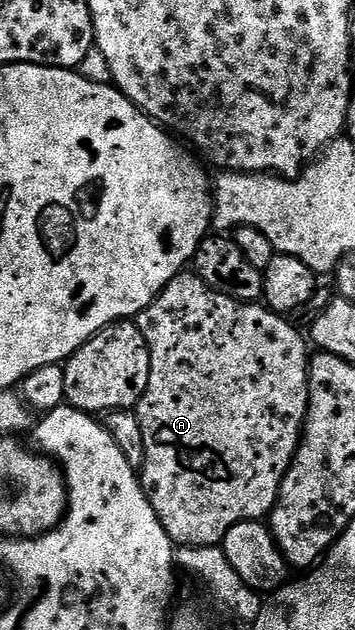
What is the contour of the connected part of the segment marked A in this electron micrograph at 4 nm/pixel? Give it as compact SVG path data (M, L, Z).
M192 272L175 275L165 285L161 295L142 314L138 314L135 321L147 340L151 356L151 376L147 380L147 392L143 392L141 401L135 407L139 428L143 428L145 448L145 468L139 474L141 486L151 508L155 508L155 516L159 516L167 536L174 544L178 547L220 547L227 532L235 524L268 519L277 504L279 488L283 484L285 473L293 465L293 458L297 455L297 447L301 441L301 432L305 429L305 417L309 411L311 350L307 345L306 335L296 328L288 317L277 314L264 304L231 300L231 296L223 296L223 292L207 288L207 284L203 284L203 280L199 280L199 276Z

